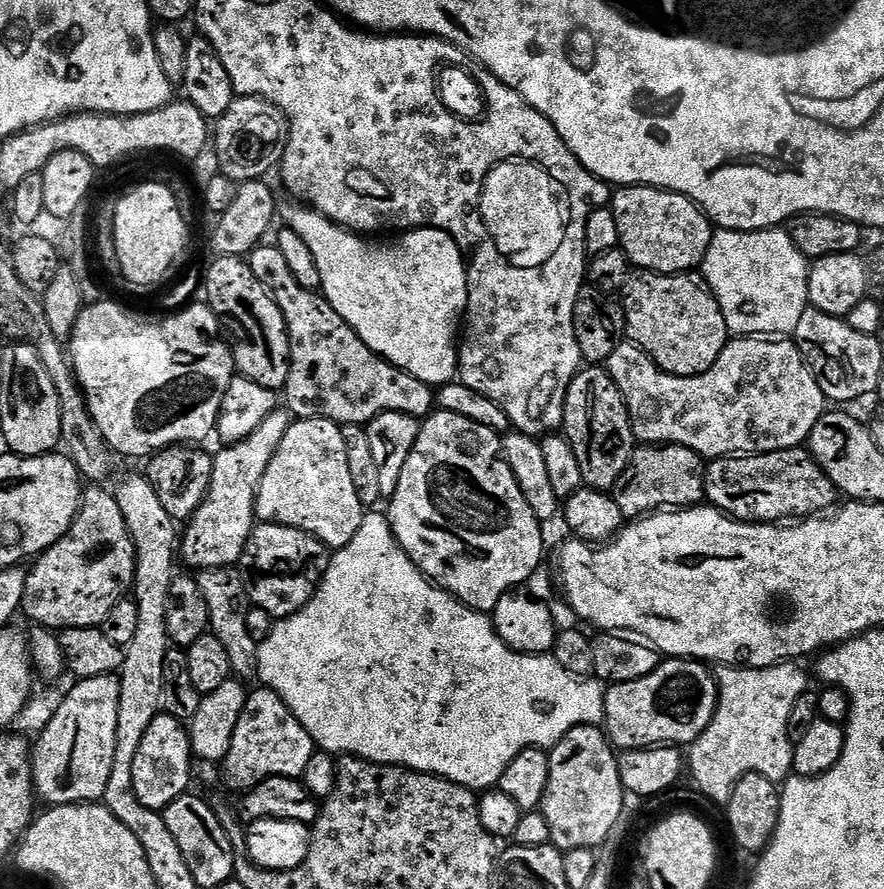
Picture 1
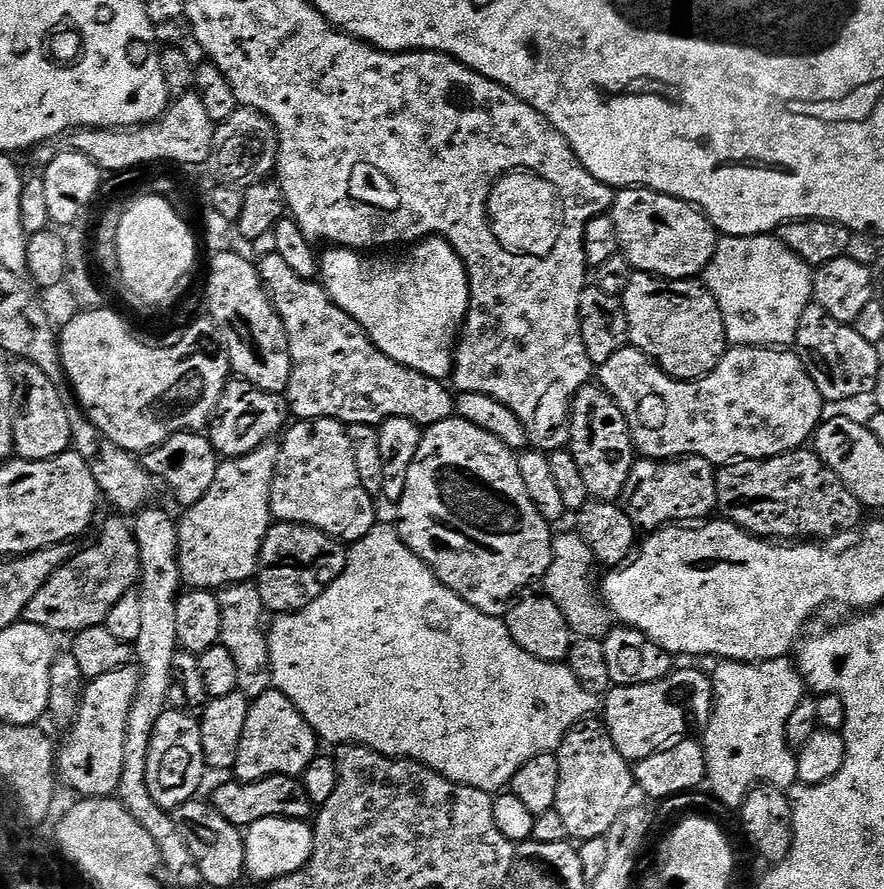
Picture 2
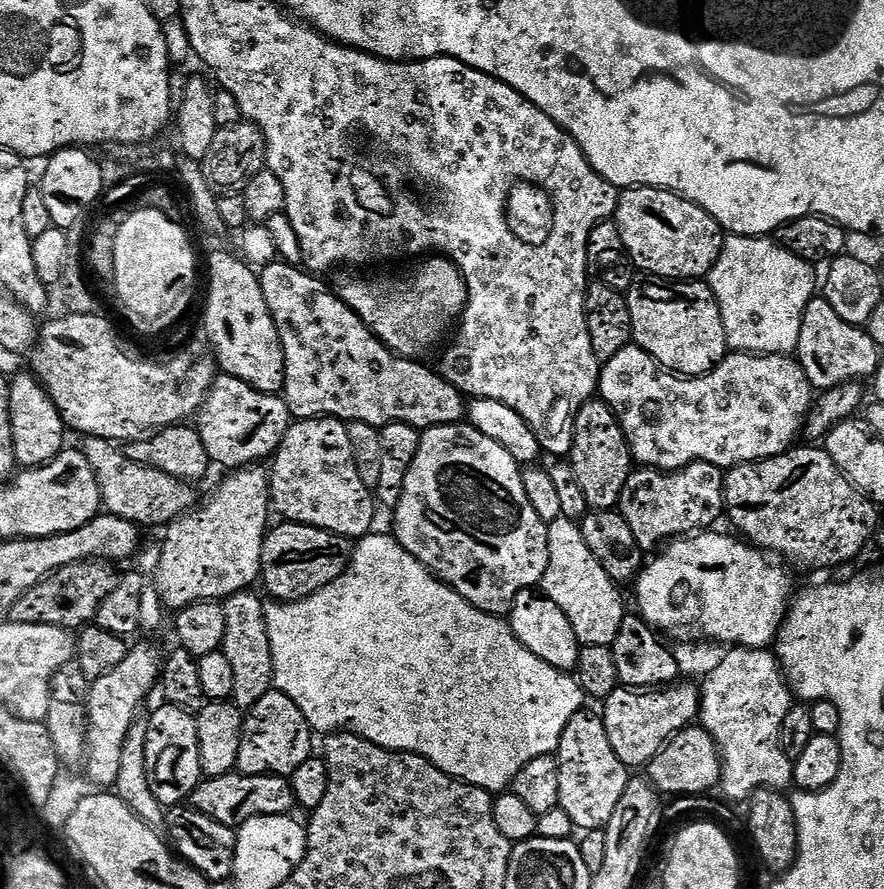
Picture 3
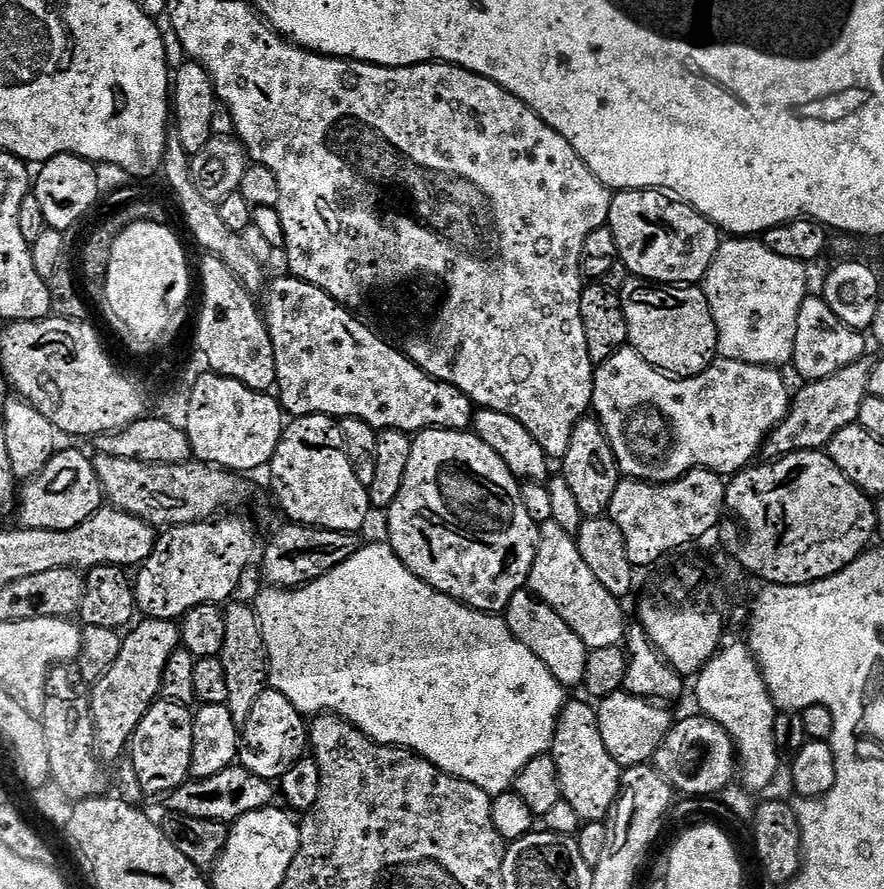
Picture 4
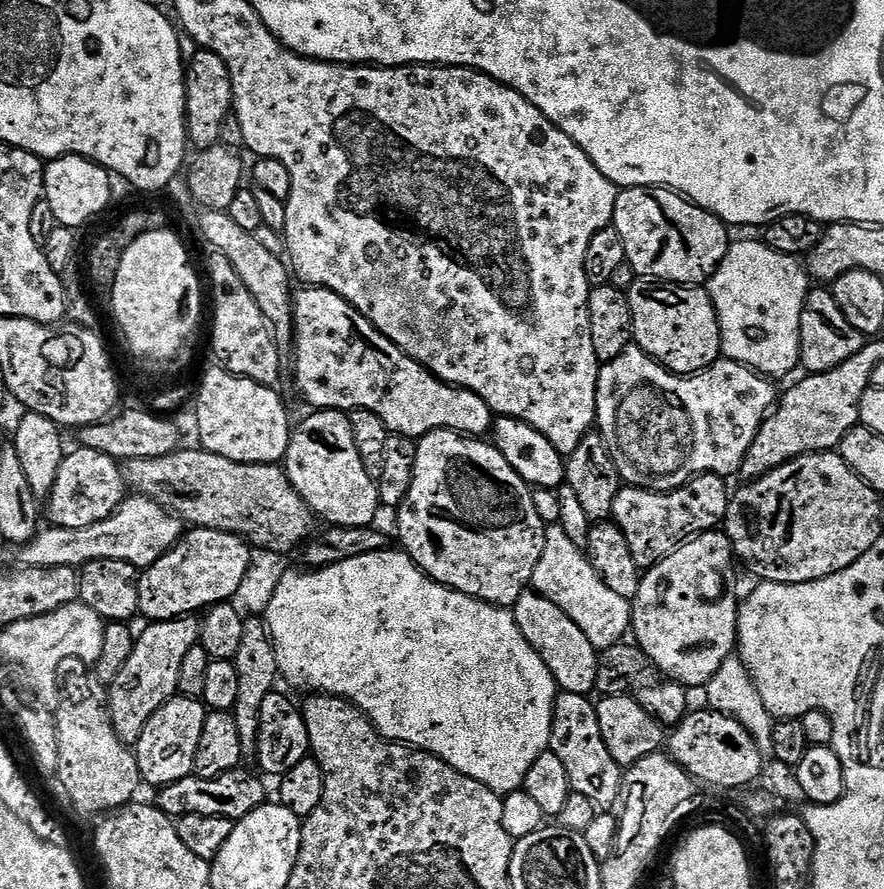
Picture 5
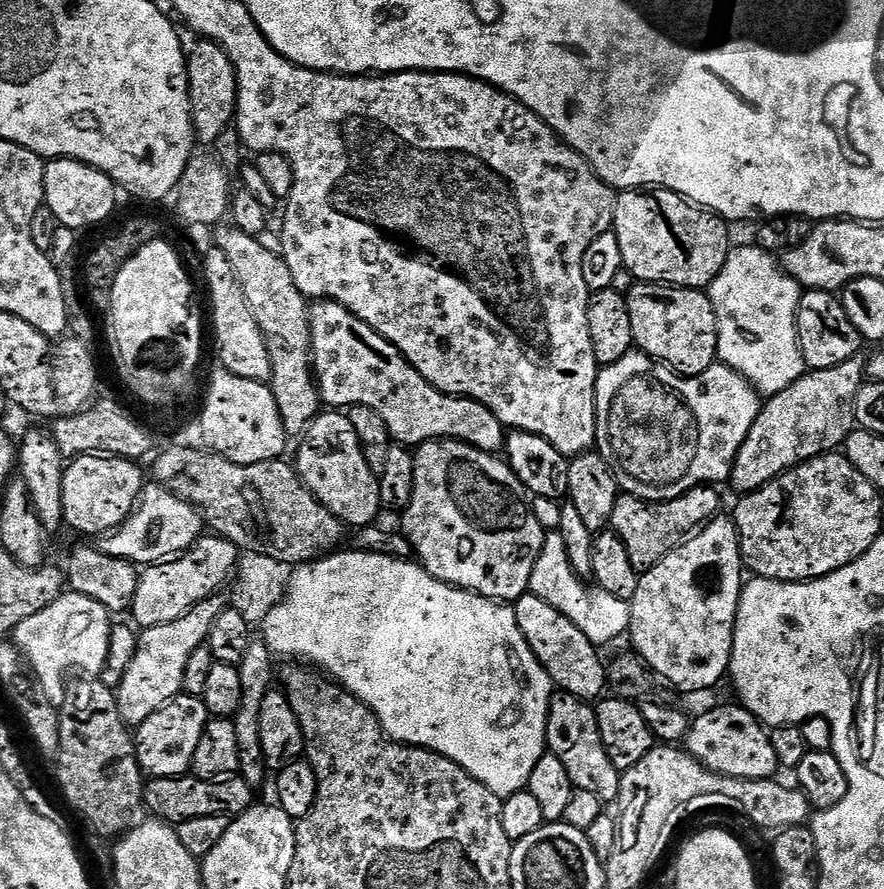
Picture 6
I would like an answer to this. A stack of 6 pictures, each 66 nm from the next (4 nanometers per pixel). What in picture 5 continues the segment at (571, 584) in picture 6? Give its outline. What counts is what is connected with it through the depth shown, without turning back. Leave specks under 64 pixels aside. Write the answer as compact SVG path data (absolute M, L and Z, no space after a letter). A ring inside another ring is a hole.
M558 522L545 527L542 557L534 568L531 587L554 602L599 651L621 643L631 629L631 601L619 597L602 582L585 551L567 537Z

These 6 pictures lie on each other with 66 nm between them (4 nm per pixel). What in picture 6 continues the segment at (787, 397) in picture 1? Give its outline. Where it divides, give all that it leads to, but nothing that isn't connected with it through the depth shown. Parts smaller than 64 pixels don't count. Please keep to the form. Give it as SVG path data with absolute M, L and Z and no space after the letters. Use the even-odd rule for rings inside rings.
M633 350L627 352L622 359L613 364L601 367L596 377L596 442L595 451L610 466L610 470L616 475L620 484L621 493L636 496L639 500L669 500L686 494L686 490L701 487L704 483L708 486L719 485L719 480L727 481L732 475L733 458L750 432L754 419L760 413L762 396L744 376L738 375L732 368L725 367L722 363L712 364L702 374L694 376L678 376L667 364L653 360L645 352Z

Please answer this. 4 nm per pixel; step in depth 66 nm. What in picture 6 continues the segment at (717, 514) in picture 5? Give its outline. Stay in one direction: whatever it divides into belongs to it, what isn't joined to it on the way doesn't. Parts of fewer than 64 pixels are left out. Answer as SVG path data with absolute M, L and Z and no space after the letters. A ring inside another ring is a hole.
M701 486L686 490L678 498L669 500L639 500L636 496L621 494L614 502L611 531L622 538L622 546L630 553L630 563L641 574L650 571L671 551L691 539L704 525L721 515L720 496L712 486Z

